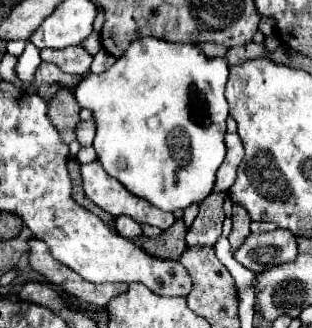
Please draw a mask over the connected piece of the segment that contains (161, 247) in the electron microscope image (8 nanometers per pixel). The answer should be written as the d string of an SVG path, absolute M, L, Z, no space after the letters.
M177 219L175 225L167 231L163 231L157 239L149 239L149 237L135 237L131 239L137 247L141 247L143 251L147 251L149 255L155 255L159 259L167 259L167 261L179 261L181 253L185 251L185 223L183 219Z

